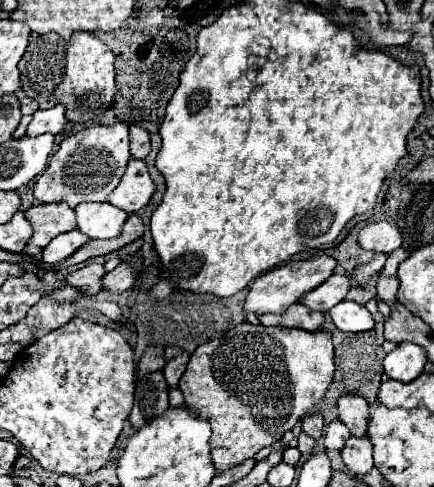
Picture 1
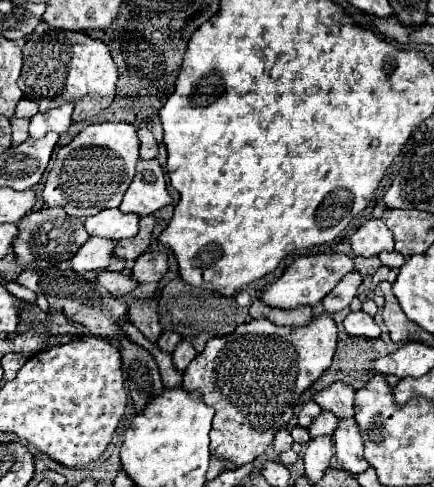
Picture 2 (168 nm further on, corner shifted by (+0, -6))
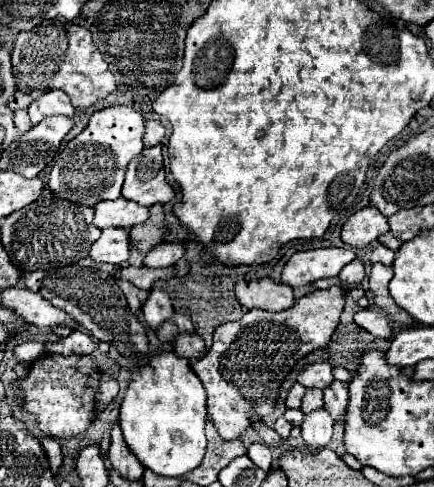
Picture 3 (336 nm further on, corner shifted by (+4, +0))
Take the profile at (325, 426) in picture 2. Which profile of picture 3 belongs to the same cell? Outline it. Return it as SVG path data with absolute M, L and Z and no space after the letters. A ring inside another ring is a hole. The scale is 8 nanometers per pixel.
M306 390L306 396L302 398L302 406L300 410L304 414L310 414L310 412L316 412L324 406L324 400L322 400L322 390Z

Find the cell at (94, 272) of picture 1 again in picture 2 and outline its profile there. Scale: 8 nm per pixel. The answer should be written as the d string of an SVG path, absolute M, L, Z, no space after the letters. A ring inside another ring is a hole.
M102 270L98 274L98 284L102 284L114 296L128 296L138 286L138 282L134 282L130 276L120 272L108 272L108 270Z

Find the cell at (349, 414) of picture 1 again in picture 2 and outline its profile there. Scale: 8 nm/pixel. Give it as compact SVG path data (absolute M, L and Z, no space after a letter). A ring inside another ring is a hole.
M334 382L328 388L320 390L314 400L320 408L334 412L338 418L352 418L354 416L354 388L344 382Z

